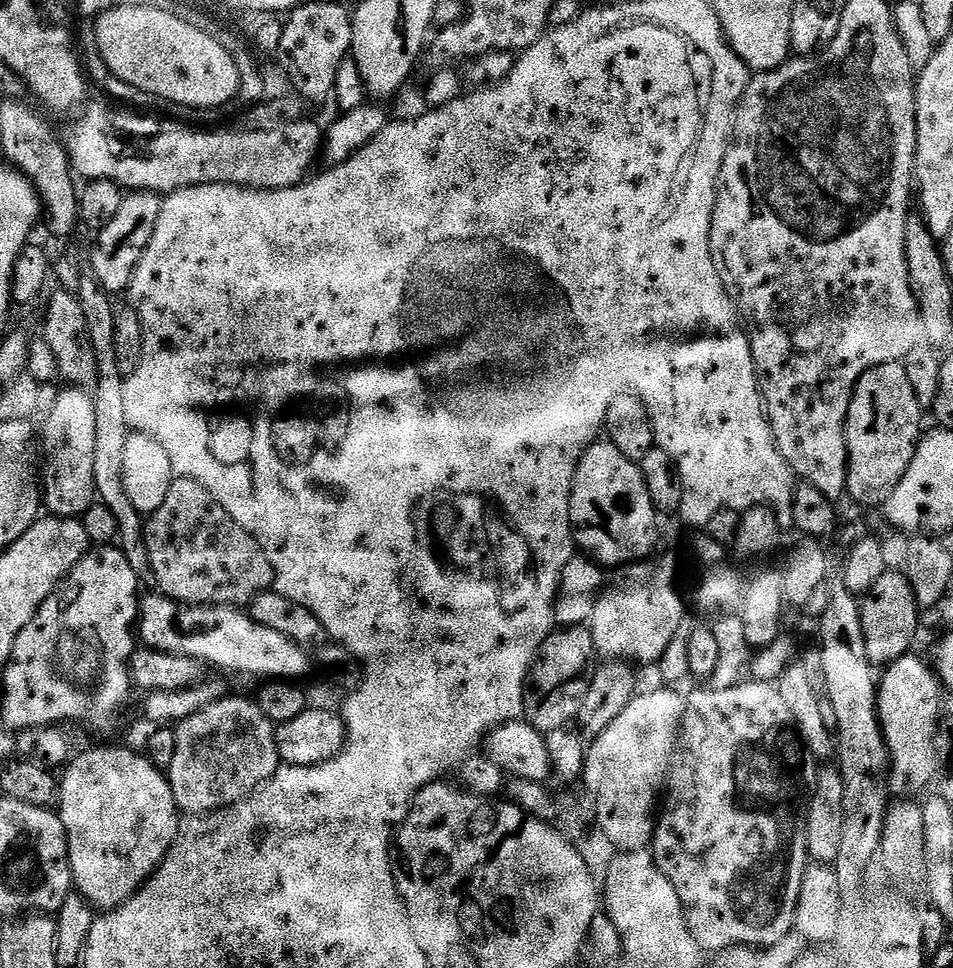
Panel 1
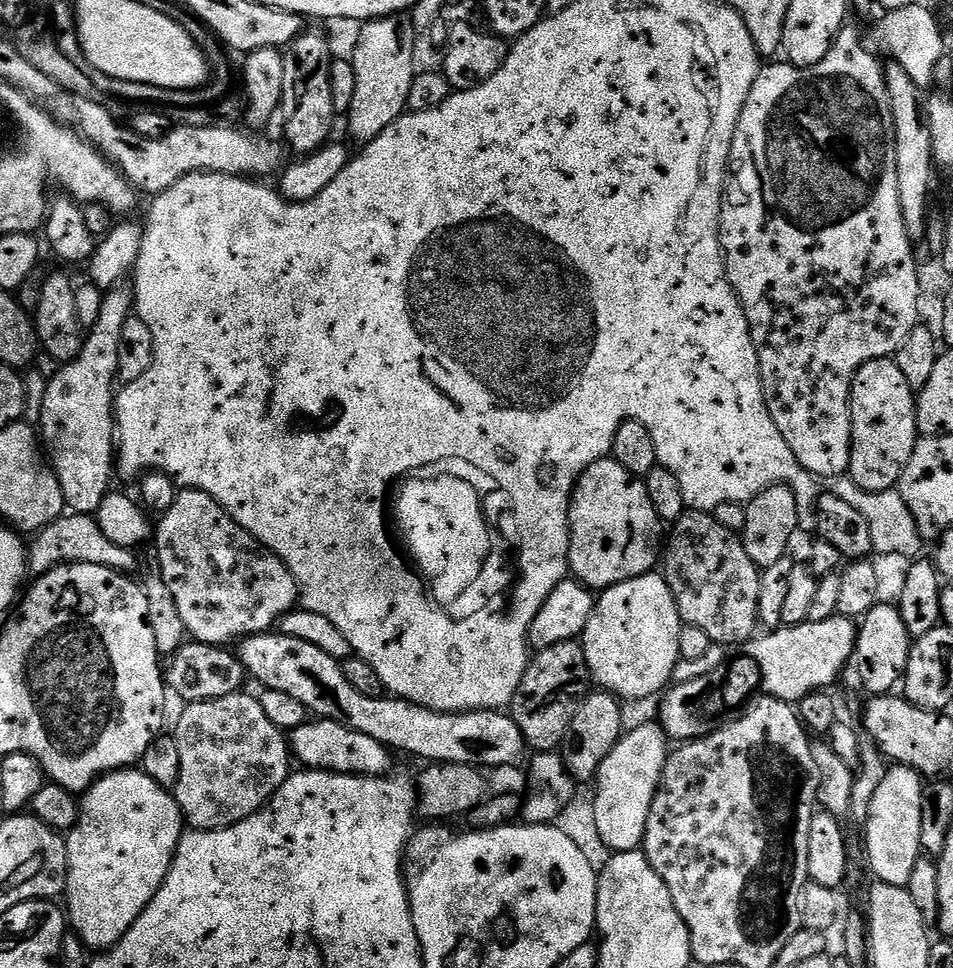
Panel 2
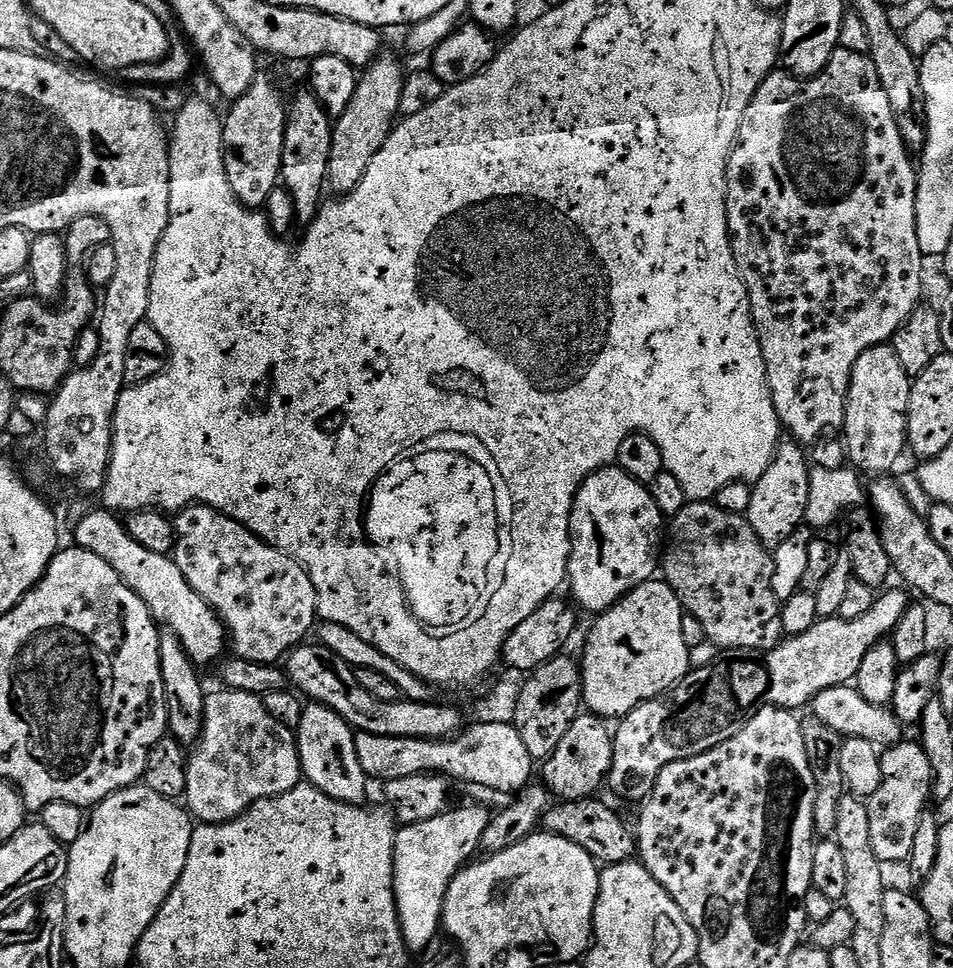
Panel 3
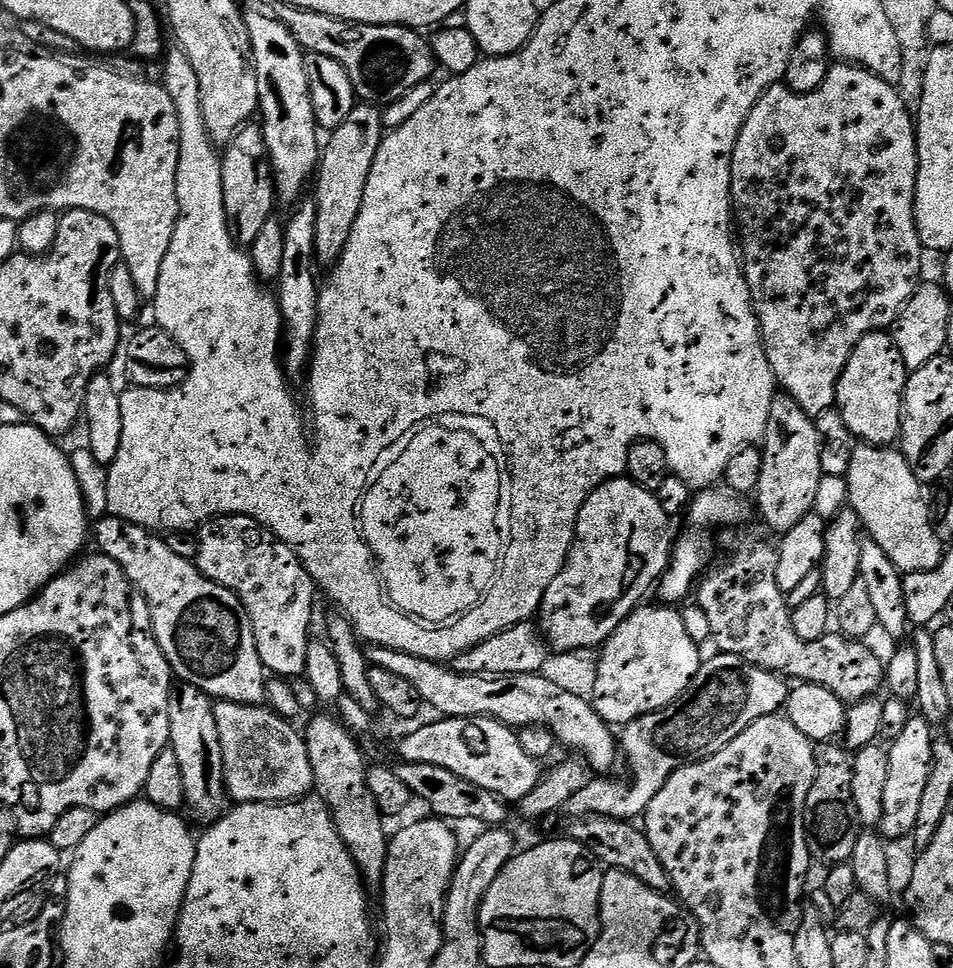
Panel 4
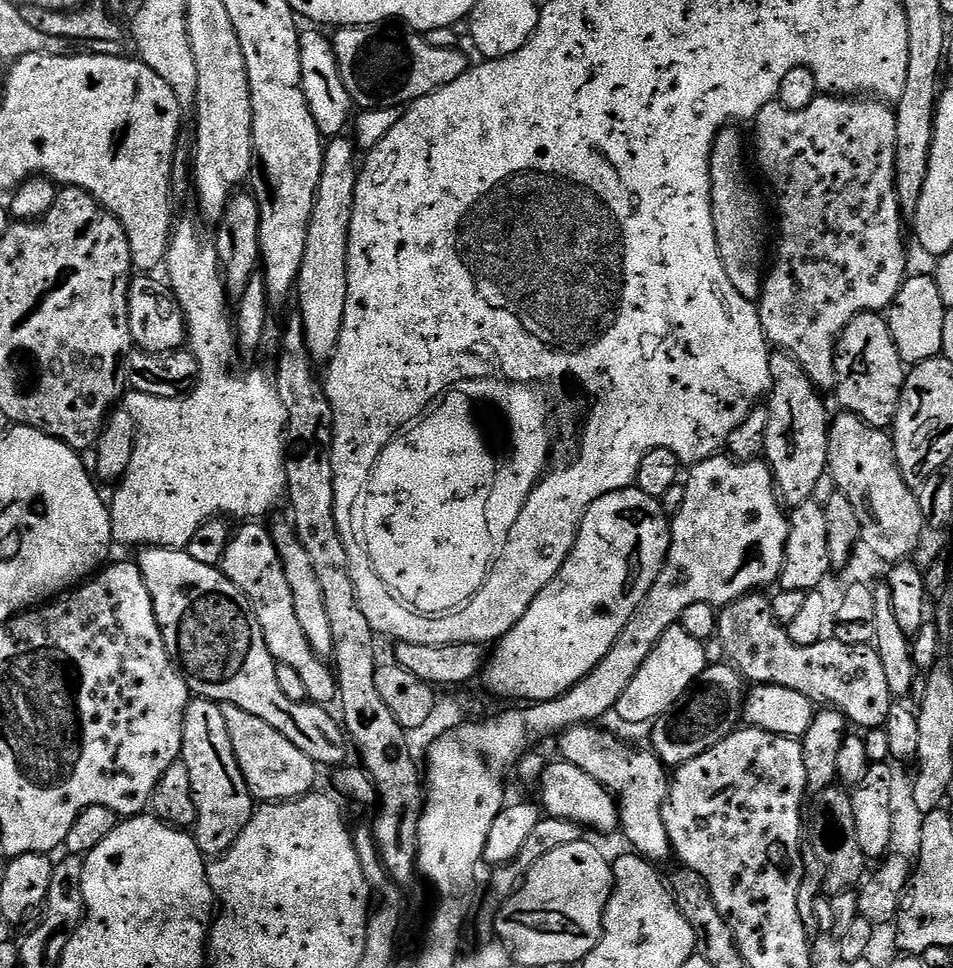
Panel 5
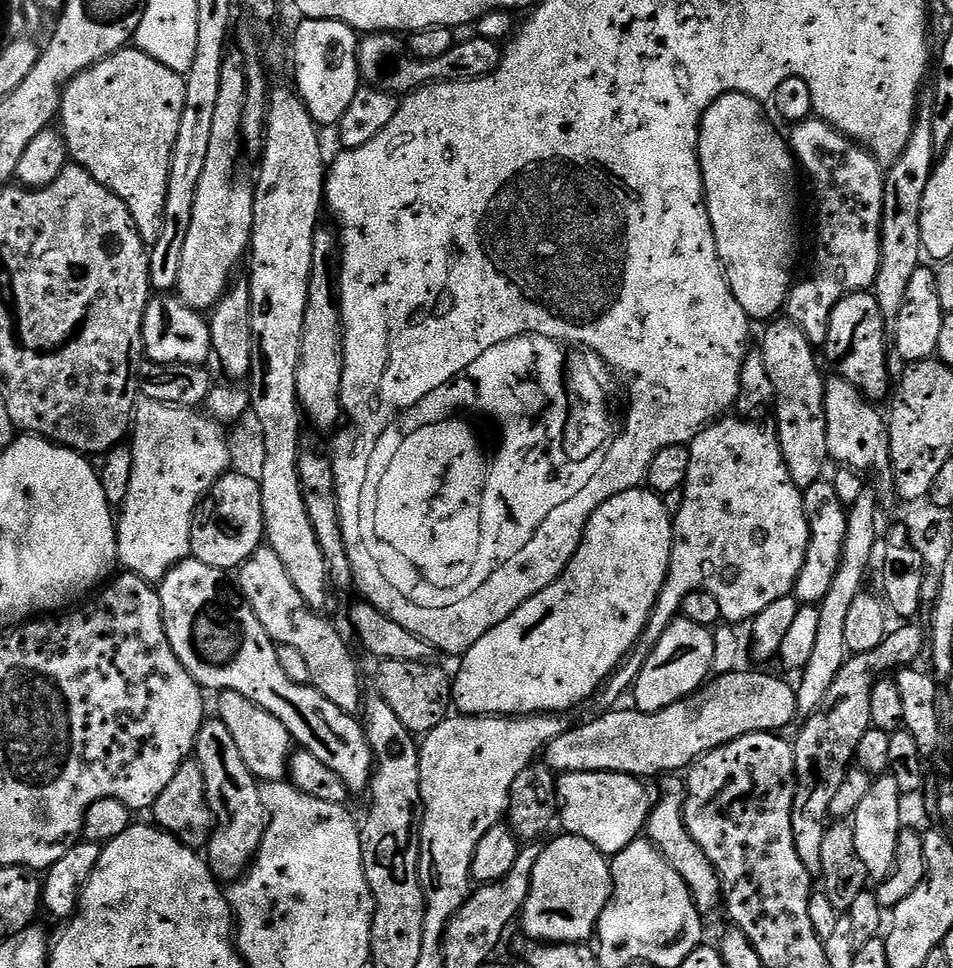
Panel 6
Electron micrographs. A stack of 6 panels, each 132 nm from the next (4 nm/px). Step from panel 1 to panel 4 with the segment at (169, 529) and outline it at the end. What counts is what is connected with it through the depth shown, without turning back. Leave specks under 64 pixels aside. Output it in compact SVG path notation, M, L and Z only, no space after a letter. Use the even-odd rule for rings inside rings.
M232 518L221 528L209 522L199 529L194 563L200 573L223 584L242 602L254 626L258 658L276 678L300 678L306 670L306 654L312 632L312 611L318 589L304 563L268 528L254 520Z

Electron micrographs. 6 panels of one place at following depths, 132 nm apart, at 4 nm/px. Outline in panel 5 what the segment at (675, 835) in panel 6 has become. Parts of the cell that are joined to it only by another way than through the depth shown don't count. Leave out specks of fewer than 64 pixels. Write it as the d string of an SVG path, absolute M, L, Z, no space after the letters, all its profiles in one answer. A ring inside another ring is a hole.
M580 725L568 728L558 738L560 743L559 755L572 765L578 766L582 771L590 774L605 789L617 797L617 805L620 810L620 828L626 839L632 843L631 851L635 855L643 856L645 860L661 862L667 856L673 855L670 834L666 834L666 822L662 820L662 810L668 797L670 787L669 769L661 762L660 757L651 750L639 752L628 744L620 744L619 740L612 734L600 730L595 725Z

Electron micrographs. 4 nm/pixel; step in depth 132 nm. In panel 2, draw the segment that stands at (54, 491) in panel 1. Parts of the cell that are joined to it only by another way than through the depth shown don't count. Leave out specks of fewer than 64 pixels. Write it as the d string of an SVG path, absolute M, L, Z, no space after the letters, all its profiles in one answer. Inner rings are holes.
M117 286L107 289L103 293L101 309L98 313L98 320L94 322L92 328L87 329L84 345L79 354L68 364L61 364L55 370L56 373L52 376L52 381L44 388L44 397L40 400L40 424L38 423L38 435L42 441L43 447L47 449L46 456L50 461L51 468L55 472L58 482L61 483L62 493L65 494L65 502L67 507L76 514L94 514L98 510L98 506L102 506L102 498L106 498L106 494L113 487L112 472L114 476L114 388L112 392L112 383L117 383L118 377L118 341L121 338L122 326L126 324L129 316L133 315L134 301L132 299L132 290L128 286Z

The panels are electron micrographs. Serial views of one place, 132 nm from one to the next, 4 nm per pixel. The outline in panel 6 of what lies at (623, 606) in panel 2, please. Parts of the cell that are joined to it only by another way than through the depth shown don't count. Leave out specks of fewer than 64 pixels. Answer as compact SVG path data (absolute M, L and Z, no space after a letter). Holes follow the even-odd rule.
M683 618L673 620L662 638L658 638L638 674L634 685L635 711L657 712L699 692L713 675L714 646L713 629L703 628L698 626L698 622Z

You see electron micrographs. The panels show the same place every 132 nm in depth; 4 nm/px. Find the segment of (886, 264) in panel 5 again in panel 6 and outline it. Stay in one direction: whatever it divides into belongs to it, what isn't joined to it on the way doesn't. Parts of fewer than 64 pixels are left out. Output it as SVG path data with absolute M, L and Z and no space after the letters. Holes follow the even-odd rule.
M819 118L801 120L791 129L790 147L796 158L799 171L808 175L812 183L812 196L816 199L816 253L812 256L812 277L797 279L788 294L787 319L797 324L813 346L826 342L830 314L842 298L855 292L867 292L878 278L880 261L880 235L882 234L882 202L884 201L885 169L881 161L866 148L843 132L832 128Z

